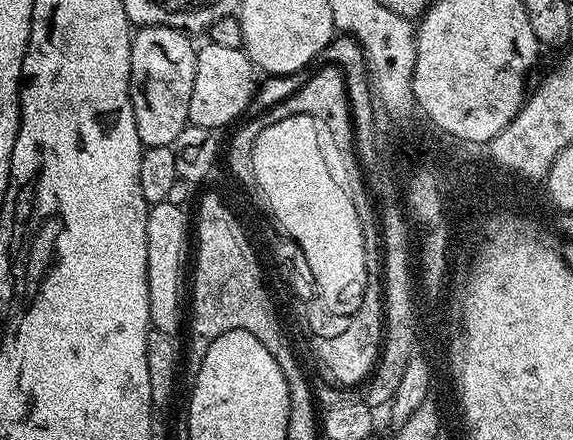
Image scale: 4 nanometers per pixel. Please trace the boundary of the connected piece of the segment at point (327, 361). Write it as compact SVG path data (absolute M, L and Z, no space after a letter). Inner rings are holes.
M367 278L367 286L363 294L363 302L359 302L359 310L355 310L350 316L350 325L343 334L336 335L335 338L326 340L318 339L317 360L321 363L321 368L325 371L323 374L326 381L332 382L337 386L357 386L357 383L364 381L372 373L378 356L381 354L383 343L383 282L381 278Z

